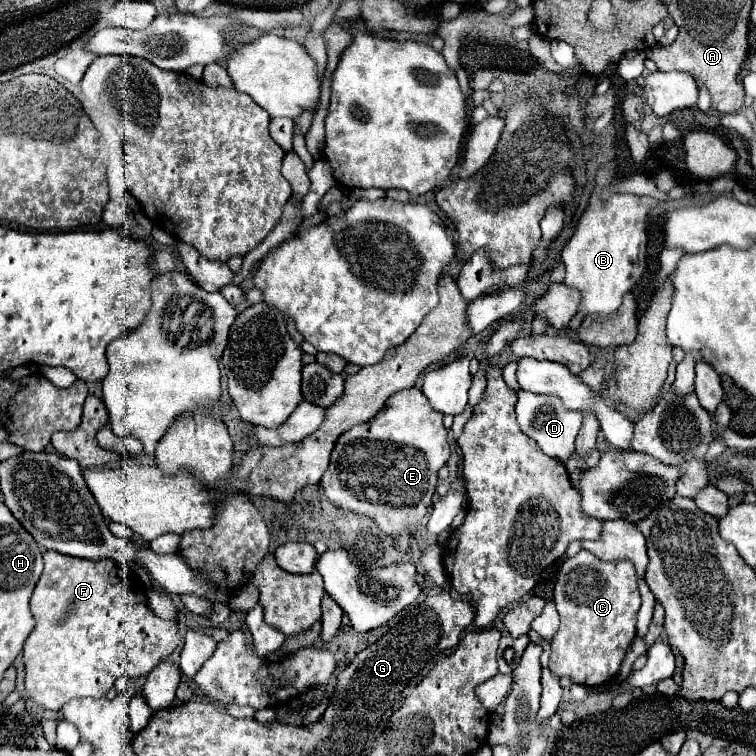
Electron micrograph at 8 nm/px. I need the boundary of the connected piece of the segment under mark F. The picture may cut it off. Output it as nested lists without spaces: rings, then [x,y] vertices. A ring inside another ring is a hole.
[[[47,550],[43,560],[45,568],[31,596],[31,612],[37,620],[37,626],[23,646],[23,662],[27,672],[25,694],[41,706],[49,710],[61,710],[61,706],[73,698],[103,698],[119,676],[147,676],[179,646],[179,622],[155,616],[147,604],[147,596],[141,598],[141,590],[138,590],[137,598],[136,592],[127,586],[132,575],[113,560],[89,562],[81,558],[69,558],[53,550]]]

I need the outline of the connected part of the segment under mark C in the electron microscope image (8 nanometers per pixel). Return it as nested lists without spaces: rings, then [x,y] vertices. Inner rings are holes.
[[[581,550],[577,556],[567,558],[557,584],[555,584],[555,604],[561,616],[561,628],[551,640],[551,660],[549,670],[555,676],[569,676],[577,684],[599,686],[611,678],[615,678],[631,640],[635,638],[635,622],[641,606],[641,596],[637,588],[637,574],[629,560],[617,562],[601,562],[591,552]]]

